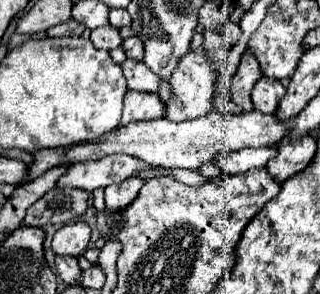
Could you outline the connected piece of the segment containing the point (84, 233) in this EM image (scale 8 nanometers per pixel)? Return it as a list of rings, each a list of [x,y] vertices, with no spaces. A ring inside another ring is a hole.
[[[83,221],[67,223],[55,233],[53,251],[55,251],[55,255],[79,257],[87,249],[89,237],[91,237],[91,227],[87,223],[83,223]]]

